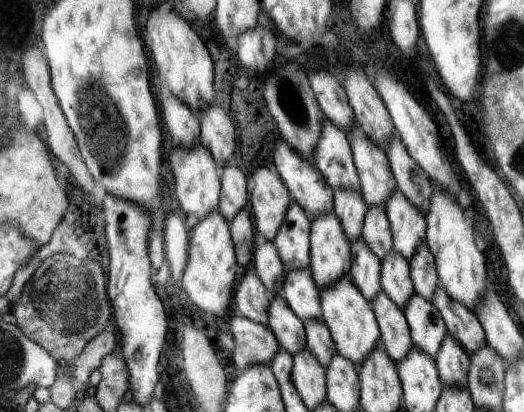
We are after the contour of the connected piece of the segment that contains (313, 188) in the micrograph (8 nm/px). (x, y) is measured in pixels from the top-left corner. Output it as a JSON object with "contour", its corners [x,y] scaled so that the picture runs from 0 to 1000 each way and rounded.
{"contour":[[[540,340],[523,367],[529,425],[542,442],[553,478],[595,534],[635,510],[635,459],[609,410],[576,386]]]}

